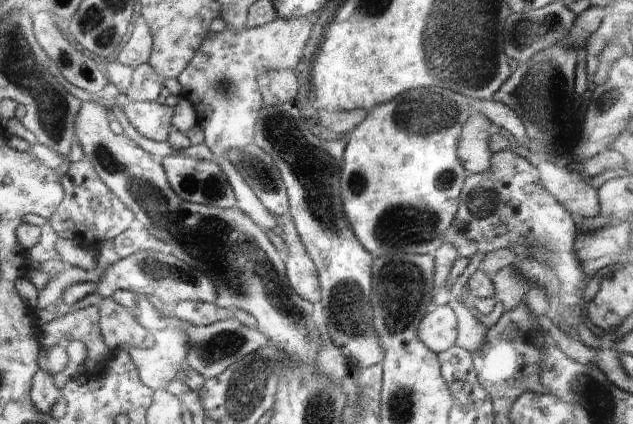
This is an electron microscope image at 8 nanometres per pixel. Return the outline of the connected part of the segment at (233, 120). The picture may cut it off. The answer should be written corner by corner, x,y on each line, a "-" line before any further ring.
277,17
270,24
257,28
244,26
237,32
232,28
214,32
203,41
202,47
195,53
194,59
187,65
186,71
179,80
183,85
182,97
188,99
194,107
197,125
204,132
204,143
214,157
222,157
234,147
246,147
252,141
257,117
266,107
261,91
258,89
259,85
253,81
258,73
263,71
293,70
296,72
296,65
300,63
304,55
304,47
310,39
310,31
312,31
312,23
306,17
298,17
298,19

